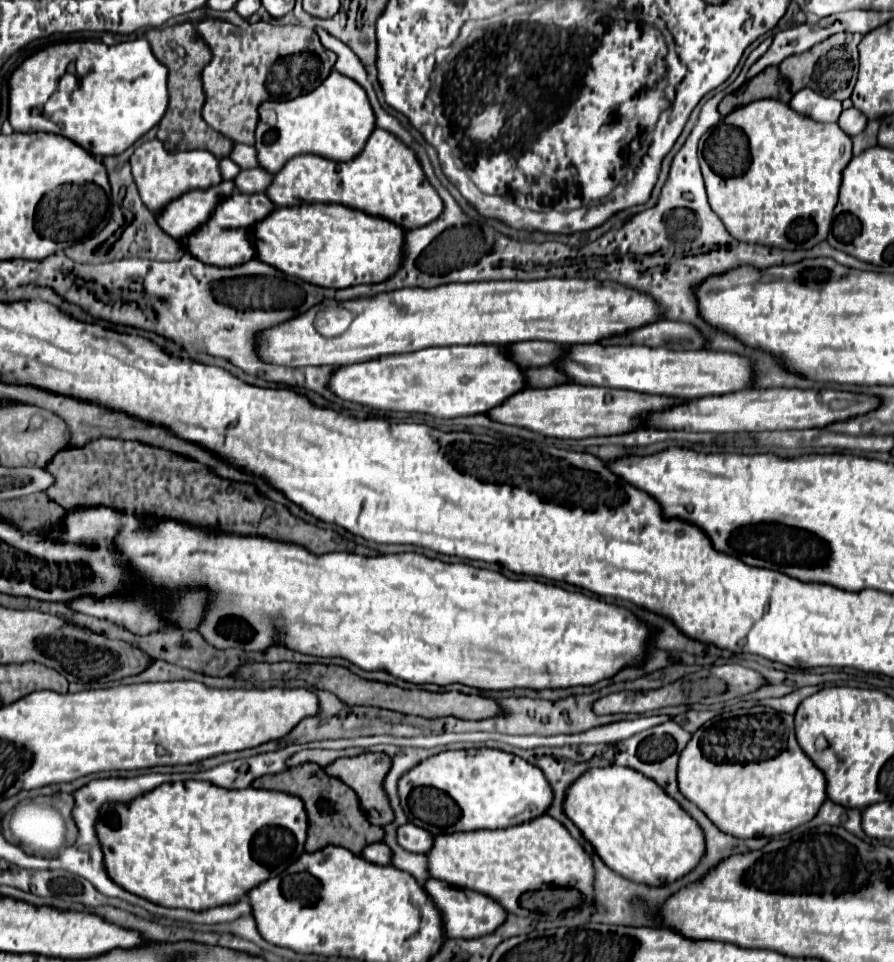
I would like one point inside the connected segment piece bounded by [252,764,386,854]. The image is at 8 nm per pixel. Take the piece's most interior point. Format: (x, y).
(336, 818)

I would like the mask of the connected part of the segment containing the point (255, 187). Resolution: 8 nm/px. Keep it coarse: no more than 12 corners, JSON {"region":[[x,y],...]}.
{"region":[[252,168],[236,176],[236,188],[244,194],[264,192],[274,174]]}

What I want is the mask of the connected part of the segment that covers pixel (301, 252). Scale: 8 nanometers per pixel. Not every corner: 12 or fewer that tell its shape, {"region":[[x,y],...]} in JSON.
{"region":[[344,204],[274,208],[258,258],[326,288],[382,282],[406,230]]}

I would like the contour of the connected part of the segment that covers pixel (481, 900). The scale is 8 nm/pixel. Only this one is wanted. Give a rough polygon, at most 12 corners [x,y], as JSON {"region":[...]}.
{"region":[[428,880],[448,938],[496,932],[508,912],[490,896]]}

